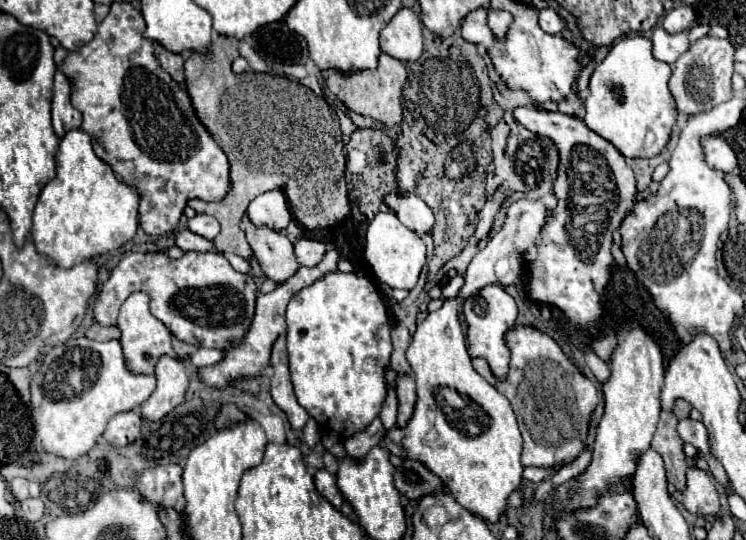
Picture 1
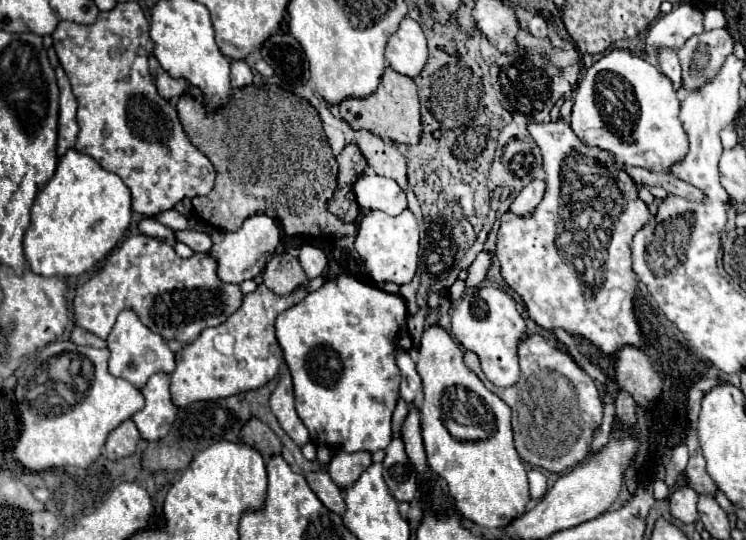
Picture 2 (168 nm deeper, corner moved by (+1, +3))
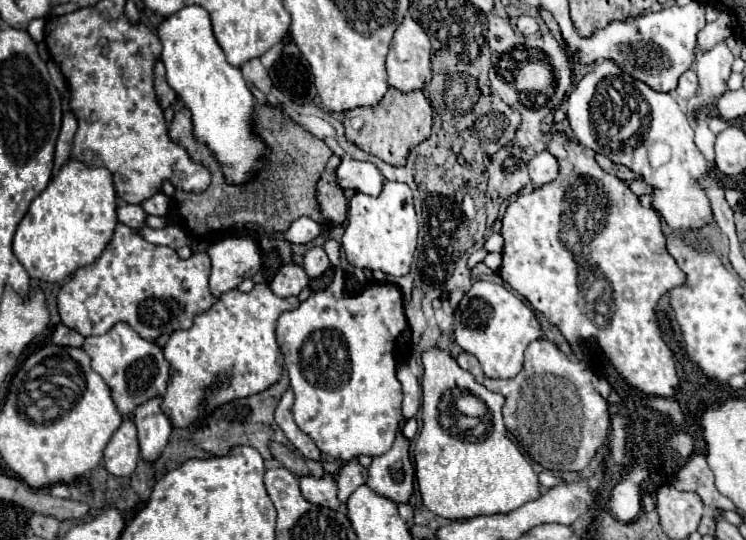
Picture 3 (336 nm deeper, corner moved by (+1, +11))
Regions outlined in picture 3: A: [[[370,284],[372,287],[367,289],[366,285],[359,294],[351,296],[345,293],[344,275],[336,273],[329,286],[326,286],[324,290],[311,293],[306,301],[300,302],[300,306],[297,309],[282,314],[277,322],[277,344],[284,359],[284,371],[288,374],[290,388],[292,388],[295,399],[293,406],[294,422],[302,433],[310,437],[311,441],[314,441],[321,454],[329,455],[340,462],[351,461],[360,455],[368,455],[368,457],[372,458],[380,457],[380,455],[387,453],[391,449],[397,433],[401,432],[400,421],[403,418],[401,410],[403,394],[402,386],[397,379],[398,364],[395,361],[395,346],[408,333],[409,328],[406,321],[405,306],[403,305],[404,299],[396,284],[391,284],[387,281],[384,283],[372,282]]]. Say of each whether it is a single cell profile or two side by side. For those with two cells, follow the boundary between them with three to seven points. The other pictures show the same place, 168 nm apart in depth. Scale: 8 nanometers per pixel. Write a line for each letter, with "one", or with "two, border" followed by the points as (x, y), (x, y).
A: one

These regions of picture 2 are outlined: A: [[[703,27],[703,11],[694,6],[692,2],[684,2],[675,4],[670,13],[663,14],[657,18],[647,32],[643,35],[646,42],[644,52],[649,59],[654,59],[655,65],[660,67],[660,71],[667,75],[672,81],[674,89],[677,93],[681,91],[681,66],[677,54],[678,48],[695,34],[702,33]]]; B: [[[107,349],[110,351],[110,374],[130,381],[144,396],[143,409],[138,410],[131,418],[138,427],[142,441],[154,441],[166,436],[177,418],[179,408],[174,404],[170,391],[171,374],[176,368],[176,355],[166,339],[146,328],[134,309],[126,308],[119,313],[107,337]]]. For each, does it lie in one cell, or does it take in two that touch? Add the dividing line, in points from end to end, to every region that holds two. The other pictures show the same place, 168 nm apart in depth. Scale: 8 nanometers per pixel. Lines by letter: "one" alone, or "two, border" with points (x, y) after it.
A: two, border (676, 50), (671, 47), (659, 47), (654, 53), (654, 58)
B: two, border (170, 374), (165, 371), (156, 372), (141, 389)

